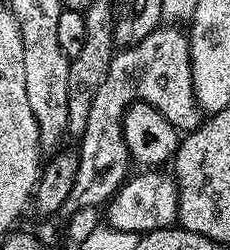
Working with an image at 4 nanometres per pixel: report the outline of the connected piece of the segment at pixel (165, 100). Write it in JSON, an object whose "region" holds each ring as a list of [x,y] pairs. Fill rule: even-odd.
{"region":[[[161,25],[149,33],[145,41],[116,50],[109,73],[101,89],[97,89],[97,97],[93,97],[89,121],[85,121],[85,129],[78,140],[77,181],[73,181],[73,189],[63,206],[68,216],[86,207],[102,208],[132,174],[133,160],[123,136],[123,115],[131,104],[153,105],[180,132],[199,128],[201,108],[193,89],[191,41],[186,30],[178,31],[175,27],[178,26]]]}

